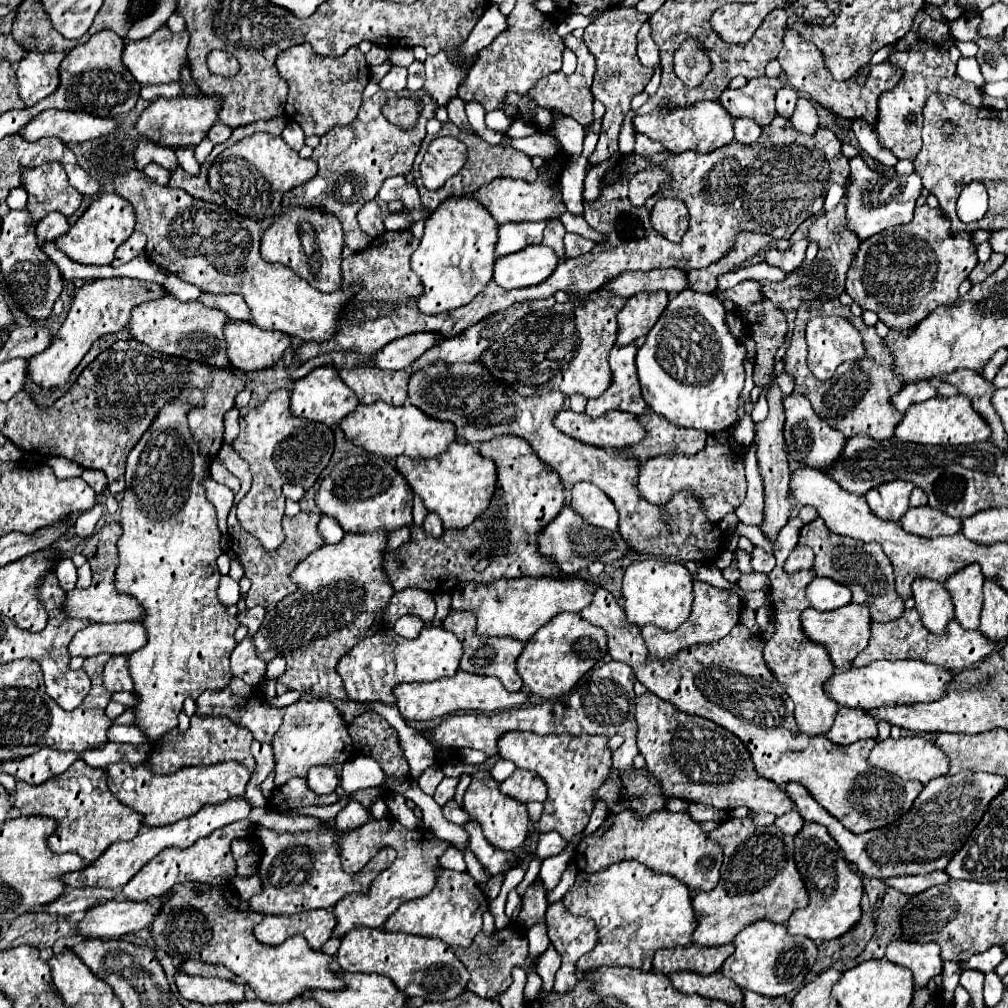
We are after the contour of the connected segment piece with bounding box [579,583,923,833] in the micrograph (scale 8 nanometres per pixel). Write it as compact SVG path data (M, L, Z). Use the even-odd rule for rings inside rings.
M595 583L589 585L593 589L593 601L579 615L605 631L611 659L627 663L651 693L671 701L677 709L711 719L735 733L751 751L759 775L779 785L799 781L819 805L837 817L849 831L863 833L897 821L907 809L911 809L915 797L923 791L919 781L901 781L899 777L867 763L867 755L875 745L873 739L835 745L823 735L803 737L793 717L793 701L763 661L763 639L753 635L745 625L735 625L727 637L715 643L701 643L683 649L669 661L647 662L641 629L627 623L623 607L609 591Z

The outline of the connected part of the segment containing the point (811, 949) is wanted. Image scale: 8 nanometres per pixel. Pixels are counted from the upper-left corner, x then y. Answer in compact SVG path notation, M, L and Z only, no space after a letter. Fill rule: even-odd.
M765 919L751 923L751 927L747 925L733 939L733 945L735 953L725 959L725 963L721 965L721 973L739 983L743 991L753 991L765 997L787 997L799 991L817 957L817 945L809 937L789 935L785 925Z

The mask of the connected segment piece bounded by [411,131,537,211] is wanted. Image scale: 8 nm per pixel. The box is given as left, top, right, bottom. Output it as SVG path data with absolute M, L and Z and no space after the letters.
M467 131L467 133L463 133L463 135L459 137L459 141L463 141L463 143L467 145L467 151L469 151L467 163L465 163L463 169L461 169L457 175L453 175L439 191L429 191L429 189L425 189L423 186L419 168L427 152L427 147L429 147L433 139L434 136L427 135L425 137L425 141L423 141L423 145L421 145L421 151L419 151L417 157L415 157L413 171L411 171L413 177L415 177L415 183L417 183L417 187L419 187L419 193L421 193L421 201L423 201L423 205L425 205L429 211L435 211L435 209L445 201L447 195L449 195L449 197L451 197L451 195L457 195L457 197L459 197L459 195L469 195L469 193L477 191L481 185L487 185L489 181L493 181L495 177L513 177L513 179L523 179L523 181L529 181L529 183L533 183L533 181L537 179L537 169L533 167L529 155L525 155L523 151L517 151L517 149L513 149L513 147L489 145L489 143L485 143L483 139L479 139L477 135L473 135L473 133Z

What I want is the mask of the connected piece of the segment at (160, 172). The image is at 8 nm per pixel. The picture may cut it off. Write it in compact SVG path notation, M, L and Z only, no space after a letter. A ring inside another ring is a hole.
M149 163L143 171L145 171L147 177L151 177L151 179L153 179L155 183L159 183L159 185L167 185L167 183L169 183L171 171L165 169L165 167L161 167L161 165L157 165L157 163Z

